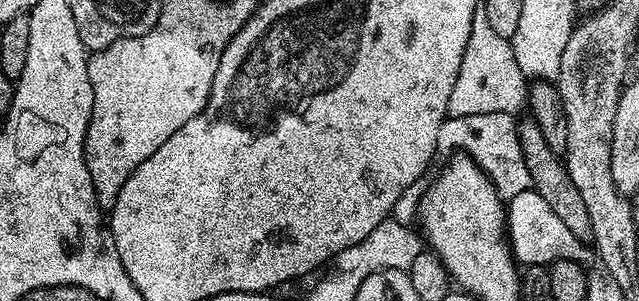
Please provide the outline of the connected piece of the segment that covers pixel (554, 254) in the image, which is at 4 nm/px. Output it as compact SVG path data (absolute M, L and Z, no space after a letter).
M532 188L509 199L506 208L506 236L516 262L528 264L524 266L530 268L550 266L560 260L586 264L592 258L591 247L586 247L581 237L571 234L546 200Z

